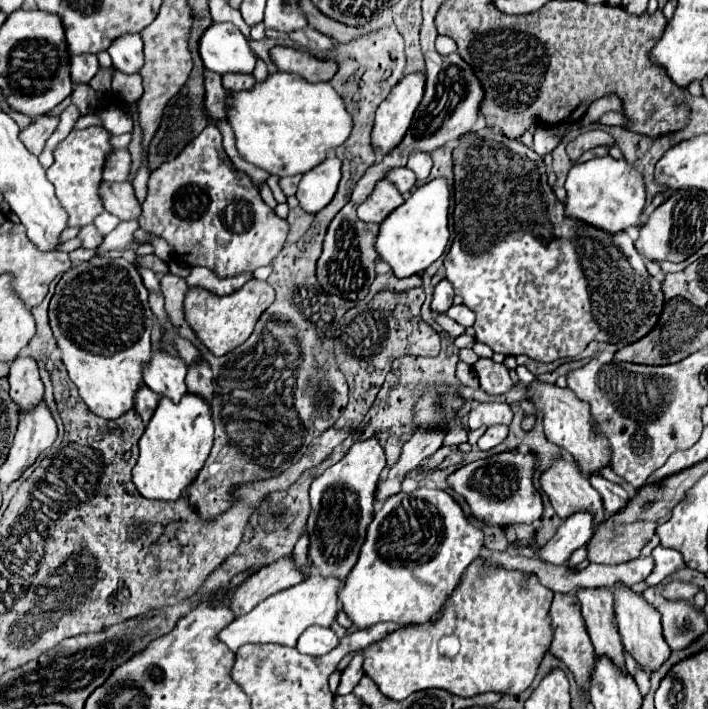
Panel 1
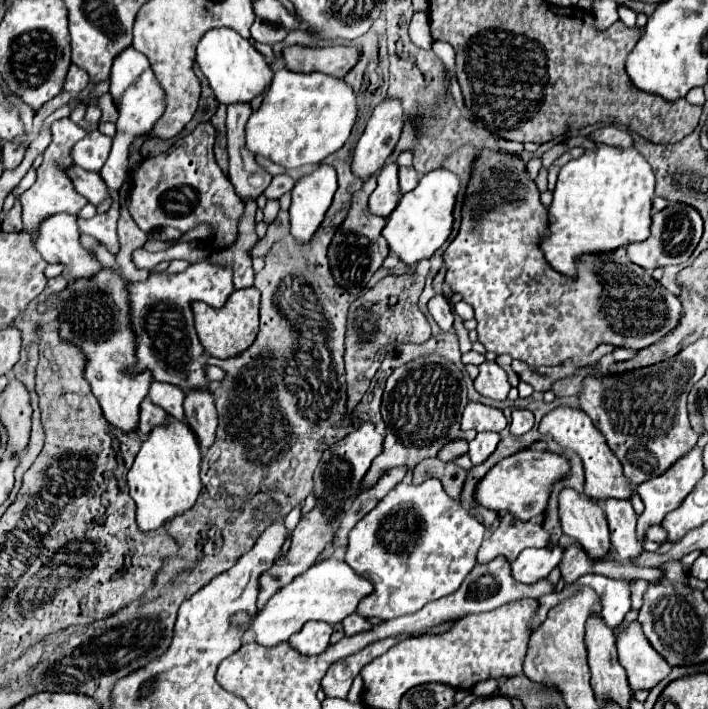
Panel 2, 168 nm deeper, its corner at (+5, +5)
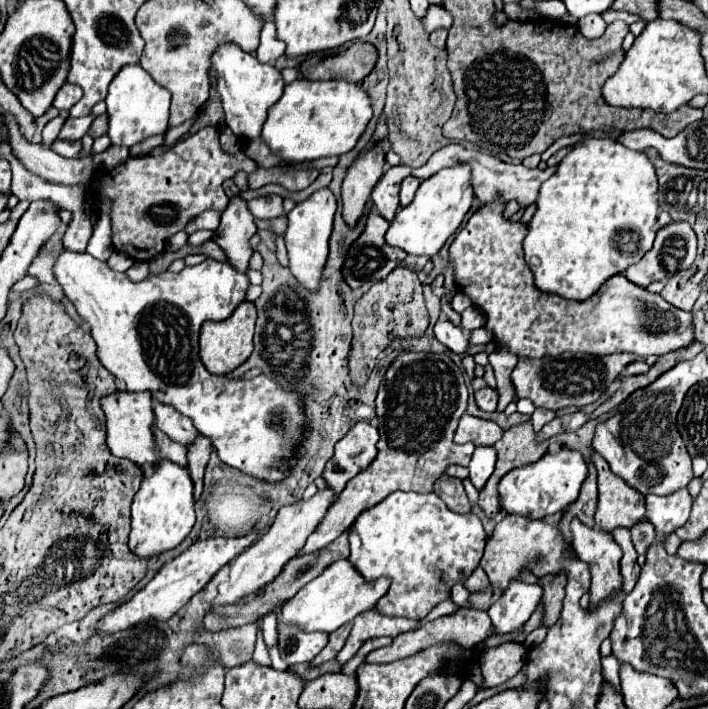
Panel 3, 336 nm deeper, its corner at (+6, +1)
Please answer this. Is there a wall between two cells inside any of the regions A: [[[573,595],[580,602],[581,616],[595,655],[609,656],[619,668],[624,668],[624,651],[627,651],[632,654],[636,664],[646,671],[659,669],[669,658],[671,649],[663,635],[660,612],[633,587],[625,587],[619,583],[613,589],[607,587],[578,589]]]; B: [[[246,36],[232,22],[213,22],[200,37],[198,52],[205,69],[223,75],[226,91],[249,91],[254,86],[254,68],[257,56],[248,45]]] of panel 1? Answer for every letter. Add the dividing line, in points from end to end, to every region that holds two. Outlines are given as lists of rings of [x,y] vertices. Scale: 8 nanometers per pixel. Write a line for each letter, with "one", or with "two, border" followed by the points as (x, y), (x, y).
A: two, border (613, 589), (614, 619), (622, 647), (625, 650)
B: two, border (252, 73), (227, 72), (223, 75)

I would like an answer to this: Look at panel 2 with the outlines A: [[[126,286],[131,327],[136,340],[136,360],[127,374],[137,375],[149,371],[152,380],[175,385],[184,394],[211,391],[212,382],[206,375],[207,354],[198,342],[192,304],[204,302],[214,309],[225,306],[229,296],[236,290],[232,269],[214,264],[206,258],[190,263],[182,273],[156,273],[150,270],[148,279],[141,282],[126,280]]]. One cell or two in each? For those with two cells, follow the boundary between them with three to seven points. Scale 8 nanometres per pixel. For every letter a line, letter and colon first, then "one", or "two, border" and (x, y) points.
A: one

